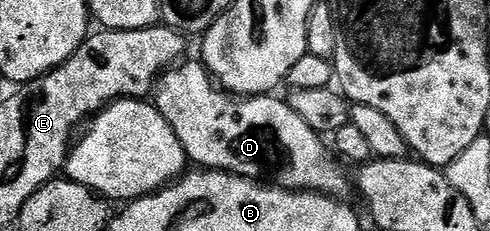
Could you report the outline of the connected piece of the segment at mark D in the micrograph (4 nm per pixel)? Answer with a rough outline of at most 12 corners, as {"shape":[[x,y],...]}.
{"shape":[[199,59],[154,103],[193,165],[344,198],[350,176],[276,94]]}

